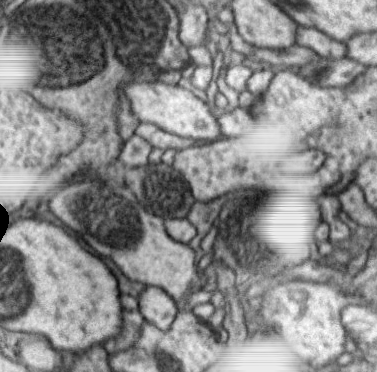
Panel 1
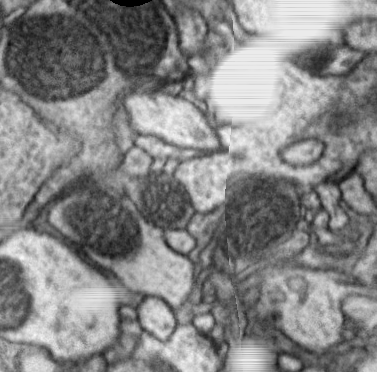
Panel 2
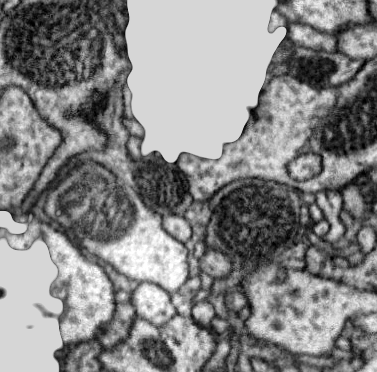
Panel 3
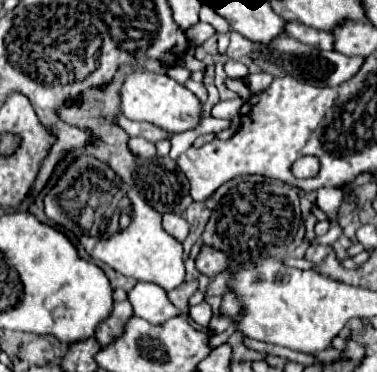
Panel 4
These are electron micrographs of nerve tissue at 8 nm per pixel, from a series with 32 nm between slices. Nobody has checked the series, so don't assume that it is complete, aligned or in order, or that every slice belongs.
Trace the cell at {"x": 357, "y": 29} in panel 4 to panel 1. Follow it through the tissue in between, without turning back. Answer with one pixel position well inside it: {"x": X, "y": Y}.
{"x": 373, "y": 49}

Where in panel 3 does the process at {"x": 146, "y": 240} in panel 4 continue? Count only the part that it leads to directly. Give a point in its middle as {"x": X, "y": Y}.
{"x": 110, "y": 220}

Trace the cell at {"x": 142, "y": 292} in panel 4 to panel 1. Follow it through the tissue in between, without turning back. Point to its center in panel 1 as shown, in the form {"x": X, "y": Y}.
{"x": 156, "y": 306}

